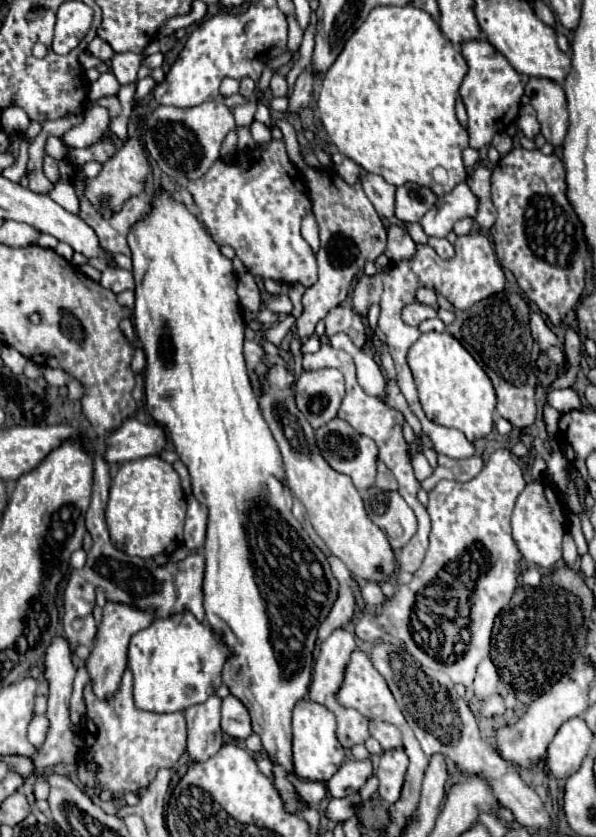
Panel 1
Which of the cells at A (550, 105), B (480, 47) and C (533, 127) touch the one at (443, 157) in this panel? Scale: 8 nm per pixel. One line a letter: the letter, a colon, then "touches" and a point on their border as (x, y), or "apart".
A: apart
B: touches (466, 72)
C: apart

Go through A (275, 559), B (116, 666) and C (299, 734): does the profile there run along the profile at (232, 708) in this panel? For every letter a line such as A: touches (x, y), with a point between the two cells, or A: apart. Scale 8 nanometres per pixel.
A: touches (246, 709)
B: apart
C: apart

